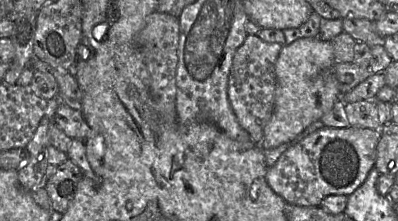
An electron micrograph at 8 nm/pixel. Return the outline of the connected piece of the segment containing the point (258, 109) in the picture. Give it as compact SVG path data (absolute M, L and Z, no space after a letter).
M247 35L243 44L236 50L228 77L228 99L232 110L240 124L246 130L251 141L260 146L263 138L263 131L270 120L275 102L275 63L283 45L278 43L263 42L257 35Z

